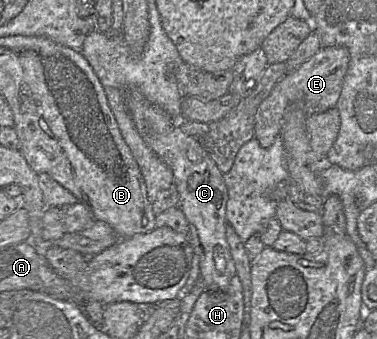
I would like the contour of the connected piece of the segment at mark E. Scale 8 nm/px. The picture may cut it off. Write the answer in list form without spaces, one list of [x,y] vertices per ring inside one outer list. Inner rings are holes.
[[[323,47],[298,69],[288,72],[281,78],[256,112],[254,137],[260,145],[270,147],[276,137],[280,136],[284,112],[290,104],[303,103],[303,111],[308,116],[335,107],[341,94],[349,61],[350,54],[346,47]]]

